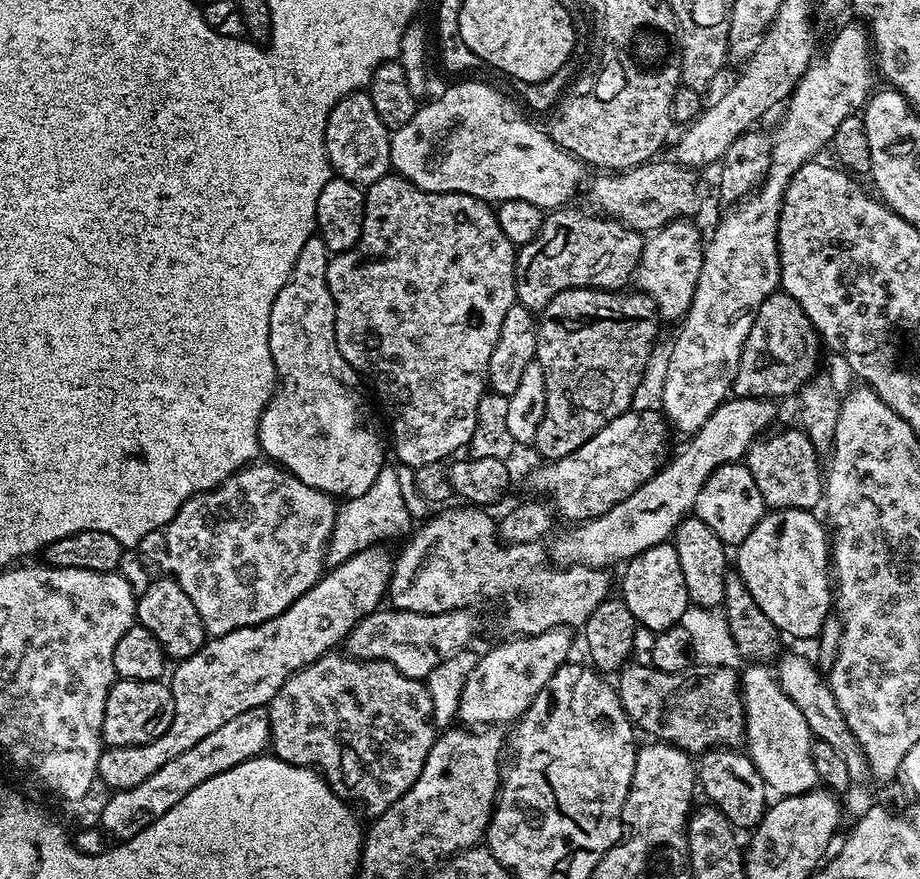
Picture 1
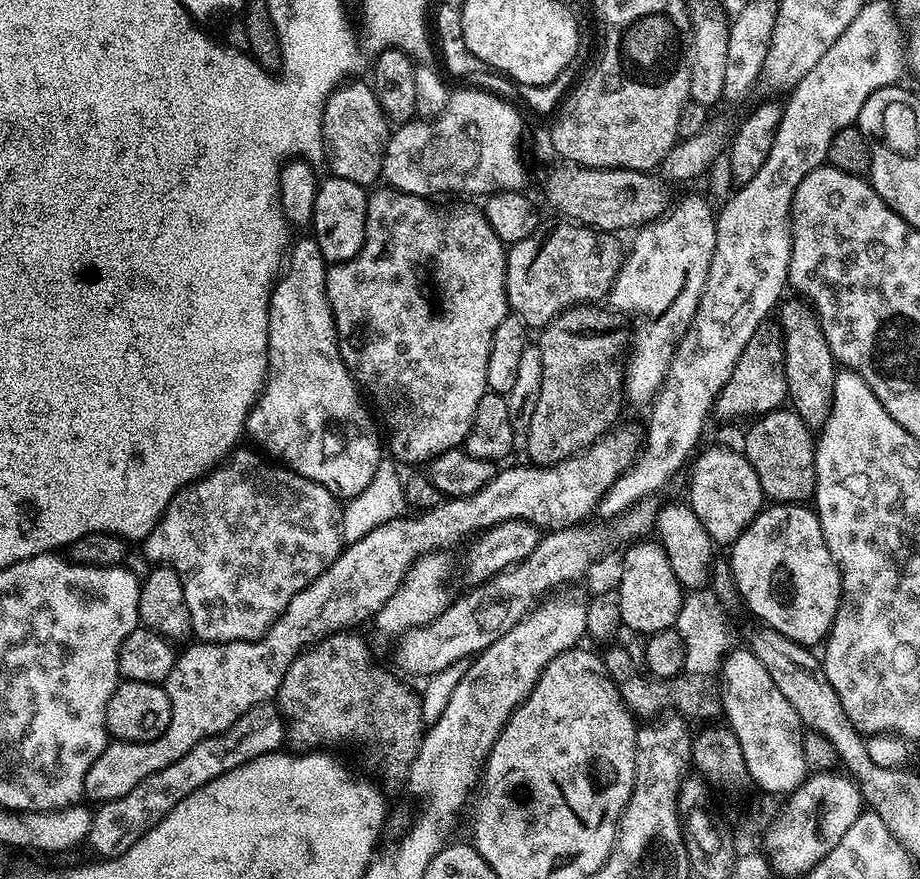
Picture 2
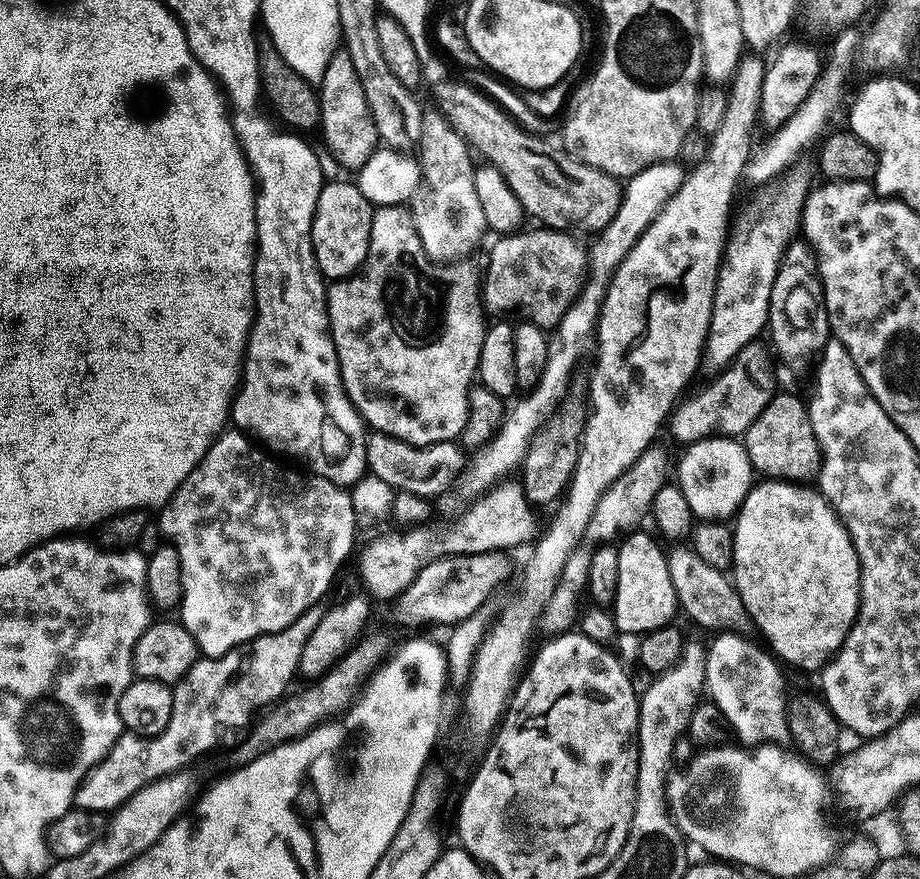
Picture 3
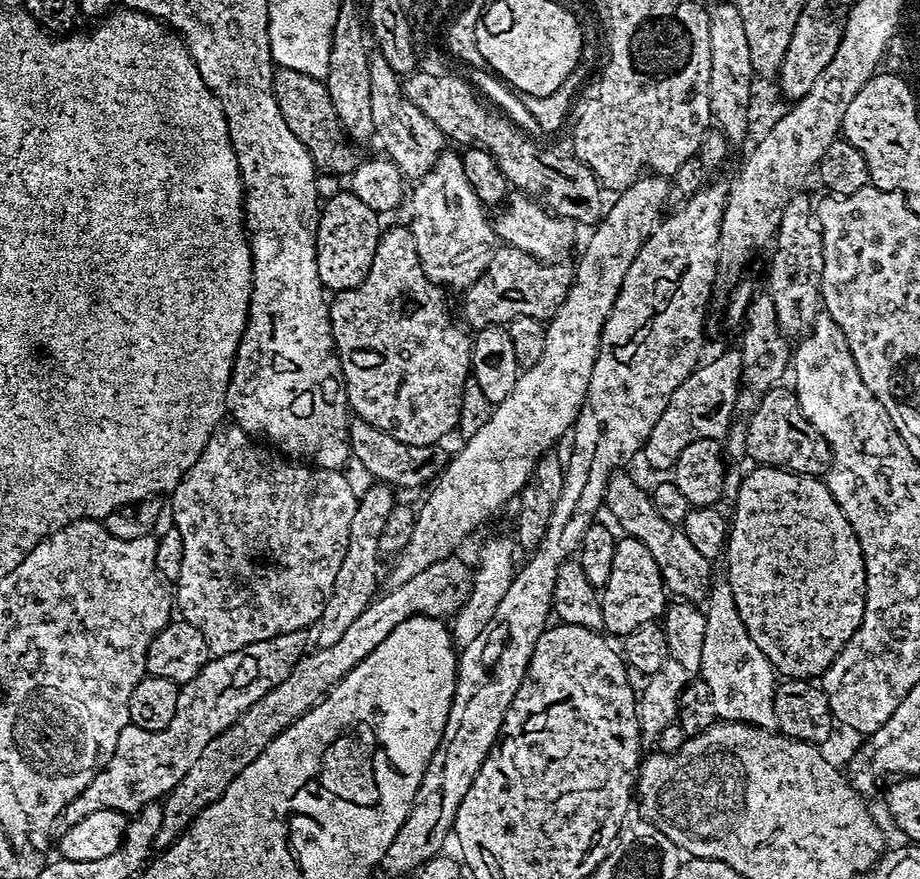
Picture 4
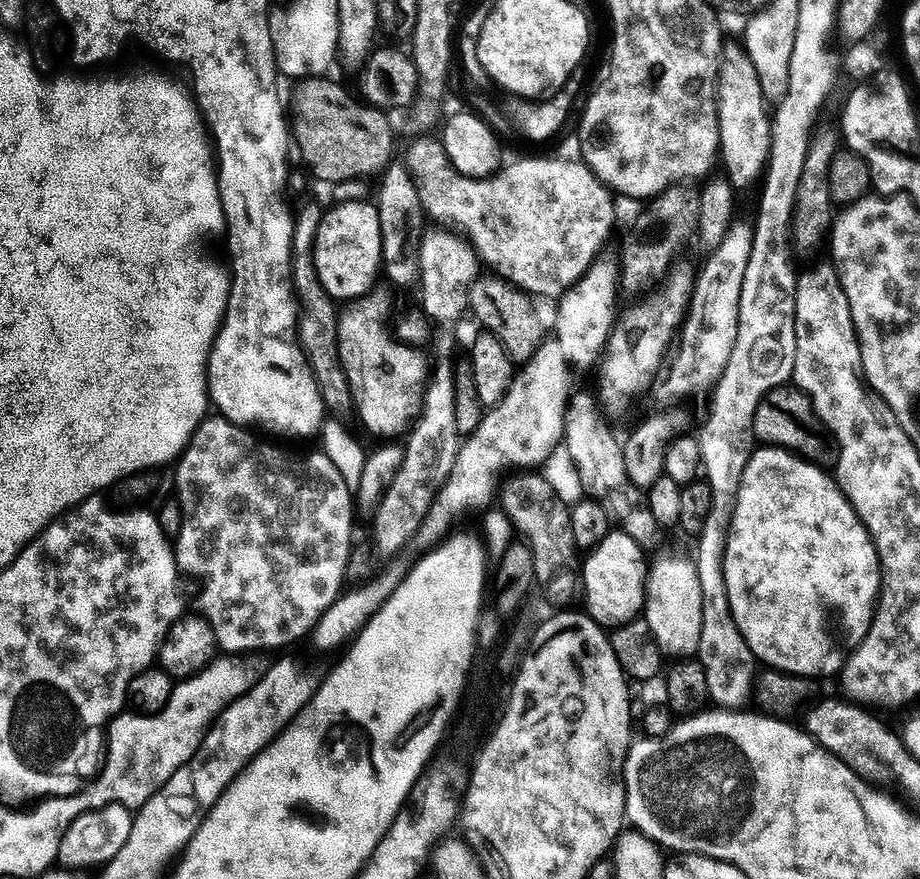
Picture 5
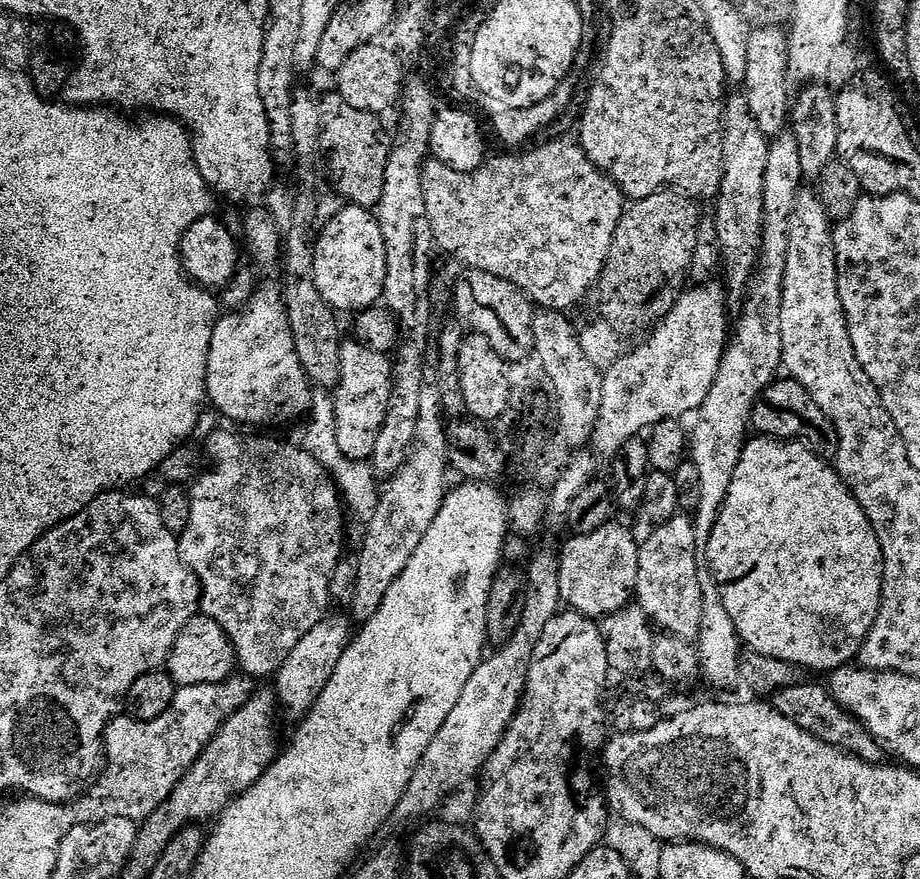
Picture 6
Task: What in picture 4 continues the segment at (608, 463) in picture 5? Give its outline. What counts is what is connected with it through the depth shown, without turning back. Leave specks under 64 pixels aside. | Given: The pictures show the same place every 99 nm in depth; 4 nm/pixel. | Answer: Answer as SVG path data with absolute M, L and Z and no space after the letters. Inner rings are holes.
M624 470L617 471L608 480L604 490L603 507L620 523L619 531L626 536L634 537L658 562L658 570L664 579L664 587L673 597L684 602L707 601L708 593L714 583L712 576L713 561L702 558L698 550L686 538L683 527L666 522L658 510L654 510L654 502L647 491L643 492Z

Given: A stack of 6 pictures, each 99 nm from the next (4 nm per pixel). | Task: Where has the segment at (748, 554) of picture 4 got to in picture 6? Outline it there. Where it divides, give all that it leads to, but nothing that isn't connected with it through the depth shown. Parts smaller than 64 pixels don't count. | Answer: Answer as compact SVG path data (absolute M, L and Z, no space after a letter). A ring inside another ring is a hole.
M763 434L745 439L744 449L740 451L740 461L732 475L724 505L716 515L716 521L706 537L706 543L708 543L706 566L707 569L708 566L710 568L708 570L719 591L722 606L726 606L726 614L730 614L734 630L751 651L766 654L770 658L778 658L782 662L797 664L805 670L813 668L816 672L829 671L828 673L843 669L845 665L859 657L860 647L868 637L868 632L876 621L876 615L880 613L880 602L886 587L886 565L876 532L872 529L872 524L862 506L844 484L840 473L825 457L815 456L808 447L796 440L777 440L775 436Z

